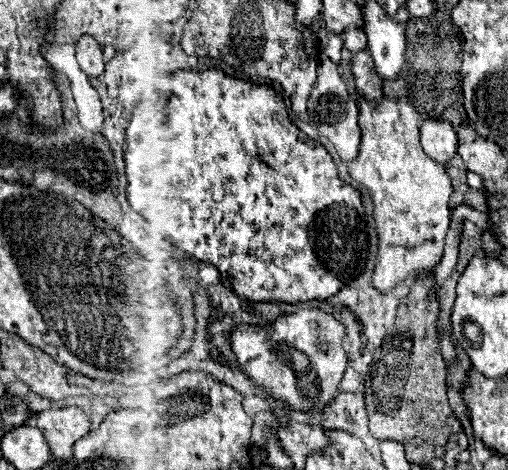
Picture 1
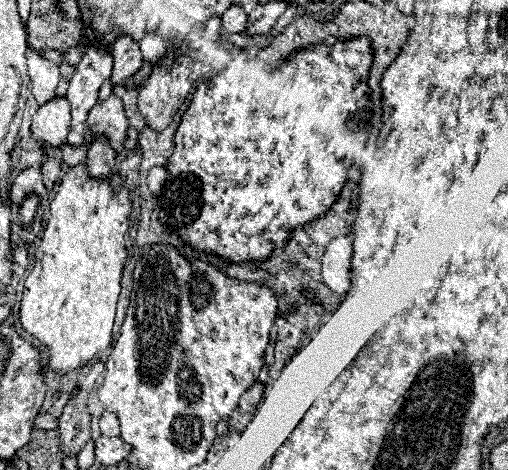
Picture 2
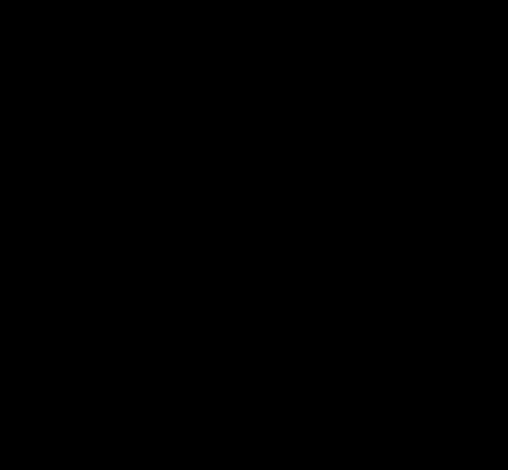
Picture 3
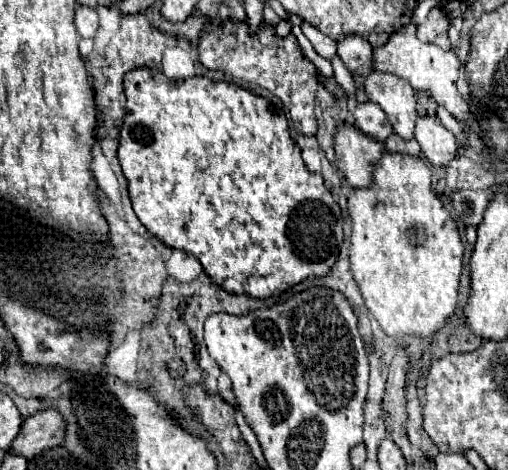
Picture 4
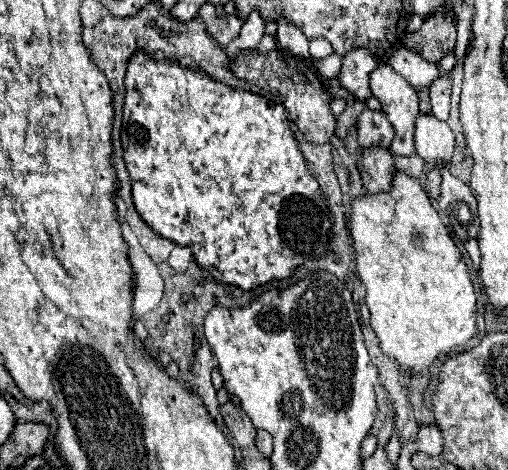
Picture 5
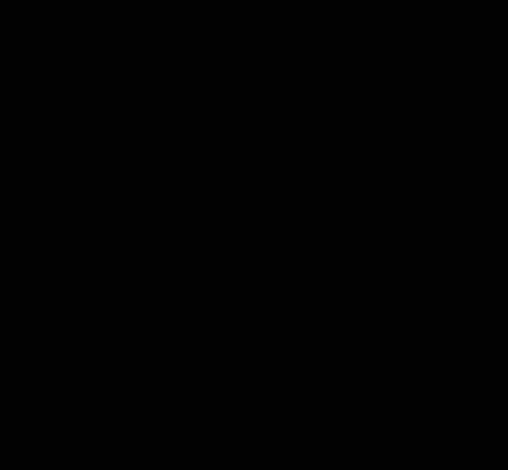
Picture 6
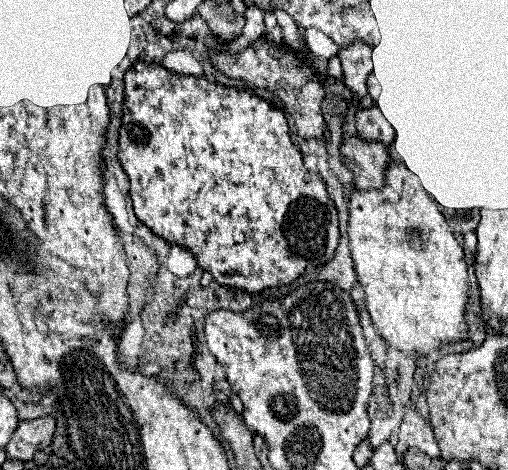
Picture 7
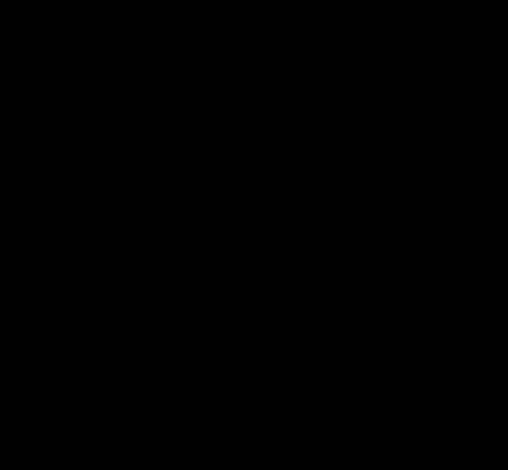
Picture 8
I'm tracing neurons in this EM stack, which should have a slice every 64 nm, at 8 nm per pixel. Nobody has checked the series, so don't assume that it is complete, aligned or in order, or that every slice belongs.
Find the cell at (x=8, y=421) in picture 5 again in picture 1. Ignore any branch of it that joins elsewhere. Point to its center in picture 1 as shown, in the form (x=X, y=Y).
(x=26, y=448)

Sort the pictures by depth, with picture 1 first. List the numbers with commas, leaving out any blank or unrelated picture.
1, 4, 7, 5, 2

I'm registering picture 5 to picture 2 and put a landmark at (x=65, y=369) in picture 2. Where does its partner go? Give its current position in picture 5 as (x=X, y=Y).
(x=422, y=383)

